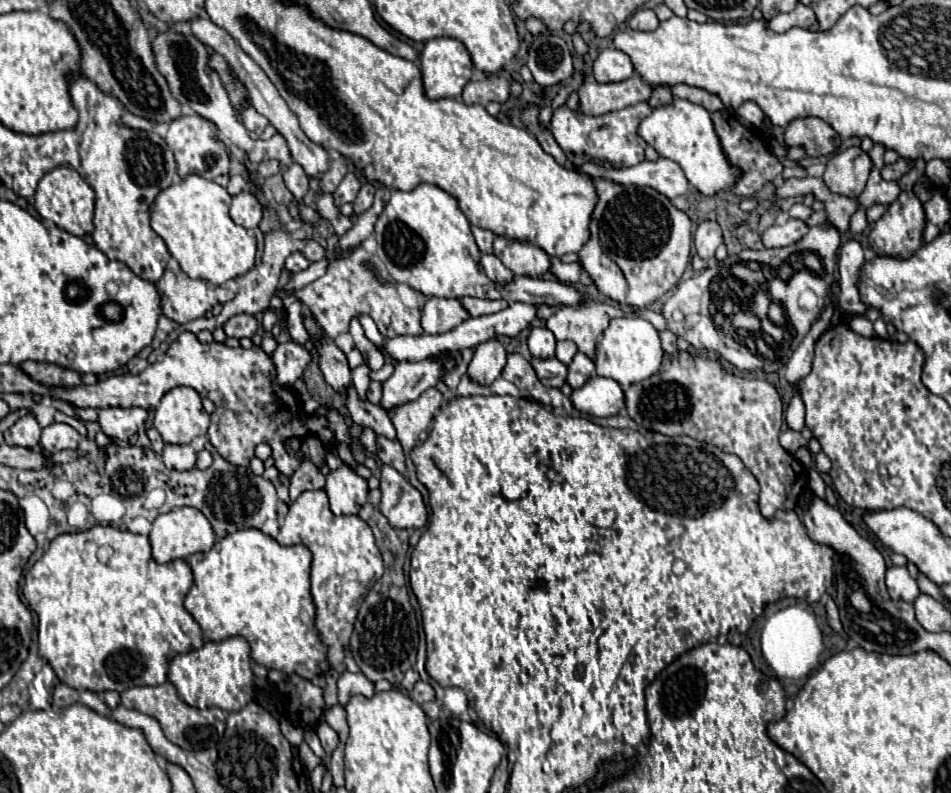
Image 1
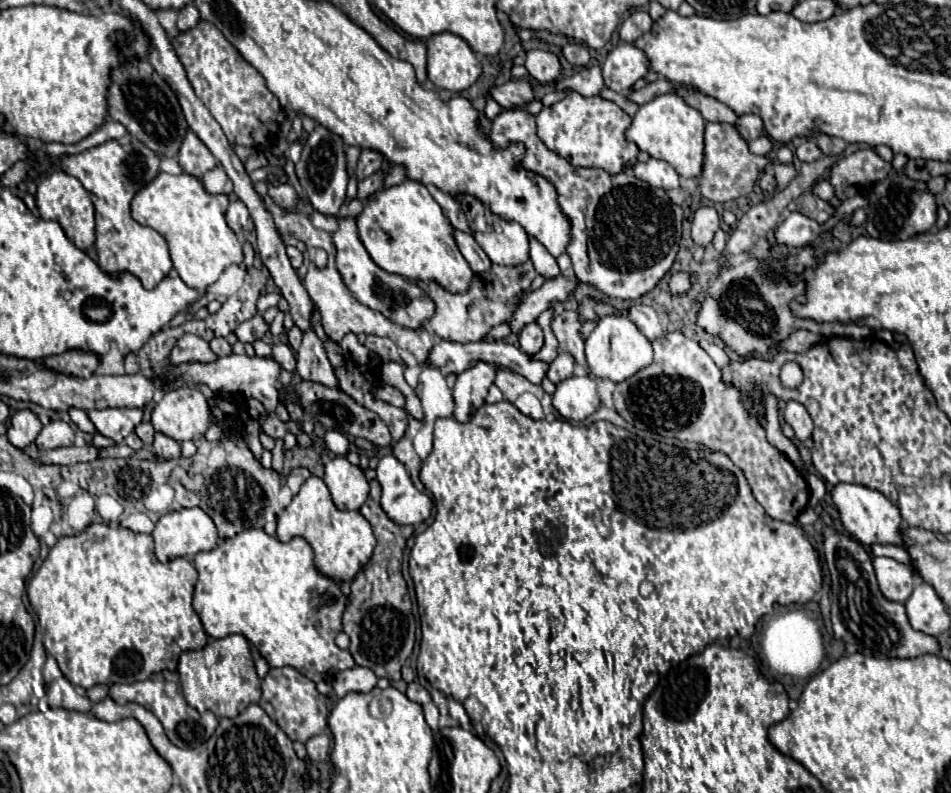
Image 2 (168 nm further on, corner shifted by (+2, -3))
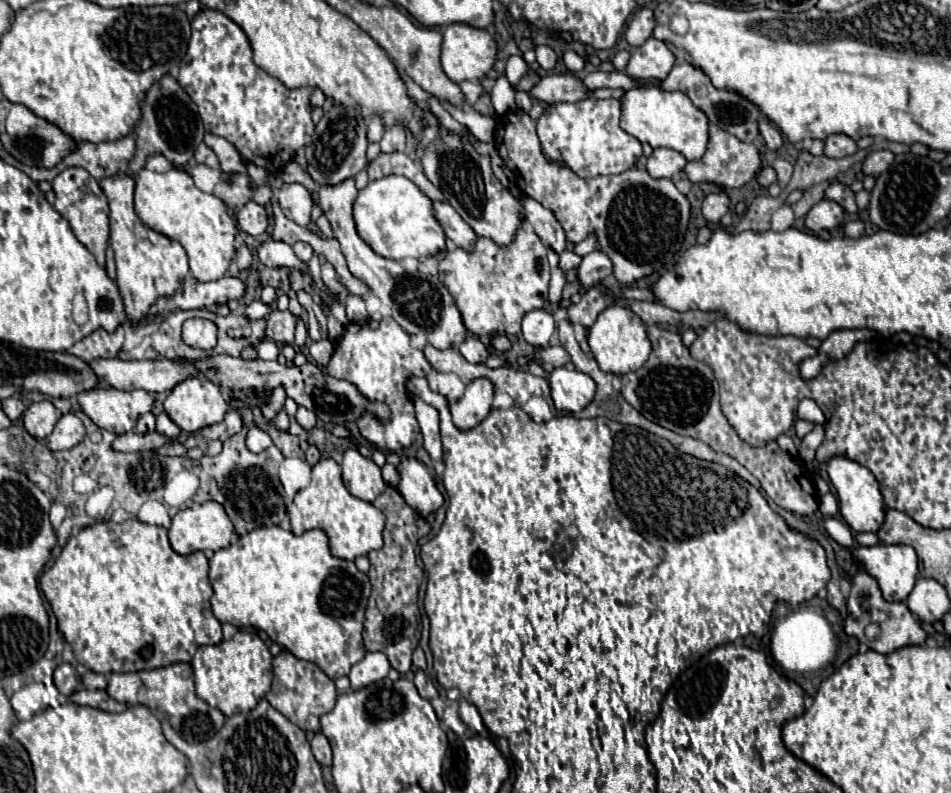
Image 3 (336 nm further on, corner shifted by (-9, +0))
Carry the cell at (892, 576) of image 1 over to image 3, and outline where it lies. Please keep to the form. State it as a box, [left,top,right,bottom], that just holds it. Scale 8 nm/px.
[853,545,917,601]

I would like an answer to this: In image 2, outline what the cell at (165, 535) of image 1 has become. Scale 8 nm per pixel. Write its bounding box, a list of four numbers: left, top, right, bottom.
[152,508,218,562]

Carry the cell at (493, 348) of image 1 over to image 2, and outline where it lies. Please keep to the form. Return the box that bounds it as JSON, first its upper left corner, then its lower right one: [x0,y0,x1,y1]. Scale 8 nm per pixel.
[454,362,496,422]

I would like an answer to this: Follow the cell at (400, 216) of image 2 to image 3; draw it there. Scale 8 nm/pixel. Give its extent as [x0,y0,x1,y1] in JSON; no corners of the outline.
[353,175,447,259]

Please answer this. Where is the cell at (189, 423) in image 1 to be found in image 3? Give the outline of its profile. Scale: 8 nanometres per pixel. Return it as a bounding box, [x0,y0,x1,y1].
[165,377,229,433]

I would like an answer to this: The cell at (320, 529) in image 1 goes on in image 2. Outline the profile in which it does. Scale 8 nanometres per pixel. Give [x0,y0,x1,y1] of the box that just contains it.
[276,476,376,584]

